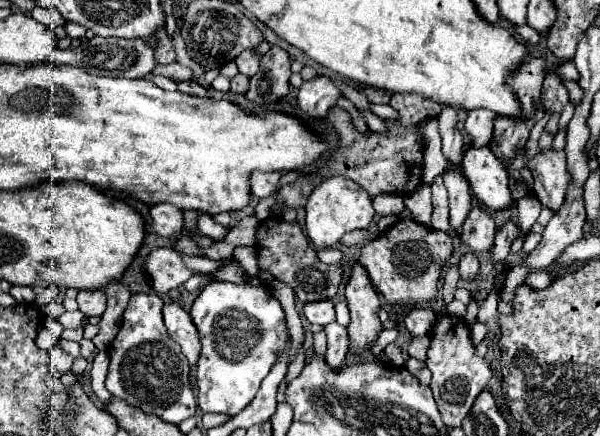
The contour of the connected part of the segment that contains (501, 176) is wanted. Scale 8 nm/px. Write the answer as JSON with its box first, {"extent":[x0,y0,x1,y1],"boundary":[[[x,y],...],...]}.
{"extent":[462,147,512,209],"boundary":[[[490,147],[466,151],[462,173],[466,175],[474,197],[488,209],[504,209],[512,203],[508,189],[508,171],[502,169],[502,163],[490,153]]]}

